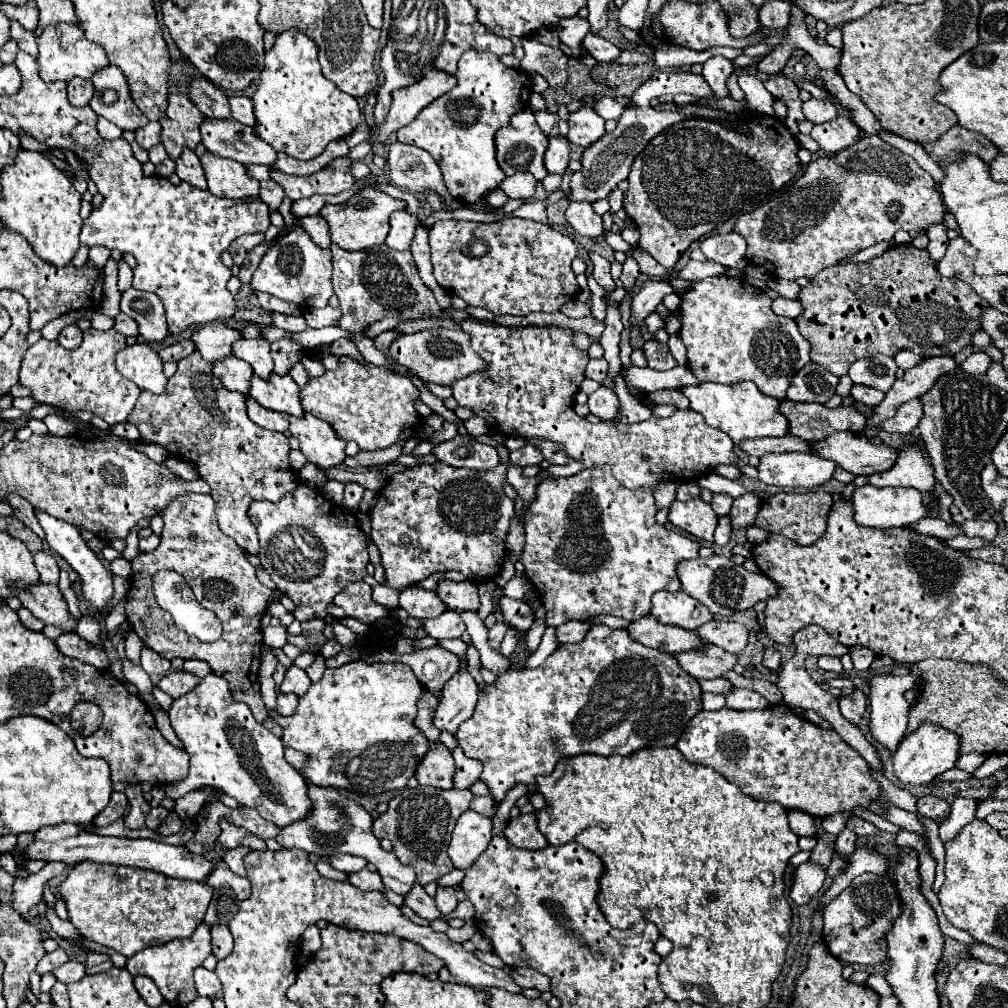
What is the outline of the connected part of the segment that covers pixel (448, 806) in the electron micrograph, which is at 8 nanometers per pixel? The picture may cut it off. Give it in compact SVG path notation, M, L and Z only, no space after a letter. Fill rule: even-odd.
M431 786L403 788L395 798L389 800L387 812L375 818L373 832L377 838L389 838L393 842L393 852L397 854L397 858L403 864L411 864L411 868L415 868L415 874L419 876L417 882L421 886L427 886L429 882L437 882L443 874L455 868L447 856L447 840L463 810L469 810L471 798L471 790L437 790Z

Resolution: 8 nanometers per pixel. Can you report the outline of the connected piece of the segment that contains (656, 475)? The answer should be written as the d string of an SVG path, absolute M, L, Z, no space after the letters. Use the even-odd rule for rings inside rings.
M475 320L459 322L461 330L471 334L473 350L487 360L487 370L477 372L471 376L465 376L457 380L453 388L453 398L459 402L459 406L467 406L475 412L475 416L481 416L491 432L501 432L505 436L521 436L521 438L539 438L539 440L555 440L557 444L563 444L563 452L567 452L567 458L581 462L585 468L599 468L609 466L613 476L625 486L625 488L645 488L645 486L657 486L659 482L697 482L705 474L713 472L721 464L733 464L737 466L739 458L733 452L733 442L727 434L719 432L717 428L711 428L705 424L703 416L693 410L677 410L669 418L655 418L651 416L645 422L639 424L623 424L623 422L599 422L591 424L585 418L577 416L573 409L572 400L579 392L579 384L585 380L585 366L589 362L587 354L579 352L571 344L571 330L569 328L555 328L555 326L529 326L521 330L509 330L505 326L485 326Z

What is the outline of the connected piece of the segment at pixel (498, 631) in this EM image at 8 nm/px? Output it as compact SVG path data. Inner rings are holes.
M497 622L497 624L489 630L489 638L487 638L487 642L489 642L489 646L491 646L493 652L499 652L499 644L503 642L505 632L507 632L507 626L505 626L503 622Z

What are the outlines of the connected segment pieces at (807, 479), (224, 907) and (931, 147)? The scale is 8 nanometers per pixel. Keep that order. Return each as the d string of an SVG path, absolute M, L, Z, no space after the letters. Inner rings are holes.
M773 452L761 456L759 480L769 486L811 490L829 482L835 474L837 464L817 454L805 452Z
M223 860L217 862L213 874L207 878L207 884L213 888L213 898L203 920L209 926L231 922L239 904L251 896L249 880L235 876Z
M953 126L951 130L947 130L937 142L925 144L925 150L933 156L935 162L939 160L949 160L955 158L959 152L973 152L977 156L981 156L987 164L991 164L995 160L995 156L999 154L997 148L993 148L993 144L989 144L989 140L985 136L979 136L977 132L971 132L967 128L959 128Z

